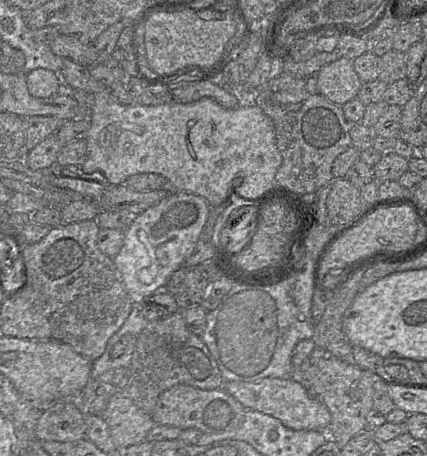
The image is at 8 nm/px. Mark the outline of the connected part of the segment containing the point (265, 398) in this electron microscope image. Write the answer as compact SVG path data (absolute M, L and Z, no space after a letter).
M268 377L257 382L223 382L221 387L245 409L254 410L278 419L292 430L318 430L327 433L330 413L321 402L313 398L294 377Z

